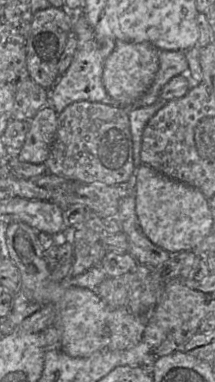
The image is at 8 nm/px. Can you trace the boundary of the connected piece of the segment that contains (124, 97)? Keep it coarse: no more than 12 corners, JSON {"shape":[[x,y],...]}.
{"shape":[[116,41],[103,84],[131,108],[159,68],[150,43]]}

